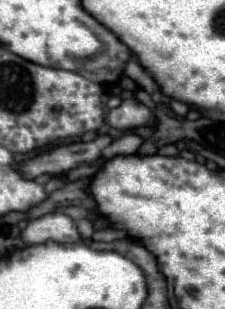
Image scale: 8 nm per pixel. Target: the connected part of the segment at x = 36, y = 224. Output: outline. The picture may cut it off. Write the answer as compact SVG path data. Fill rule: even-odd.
M47 213L39 219L29 221L27 229L23 231L23 241L29 245L45 243L45 241L57 241L57 243L77 243L81 241L81 235L77 231L77 225L69 215L63 213Z

